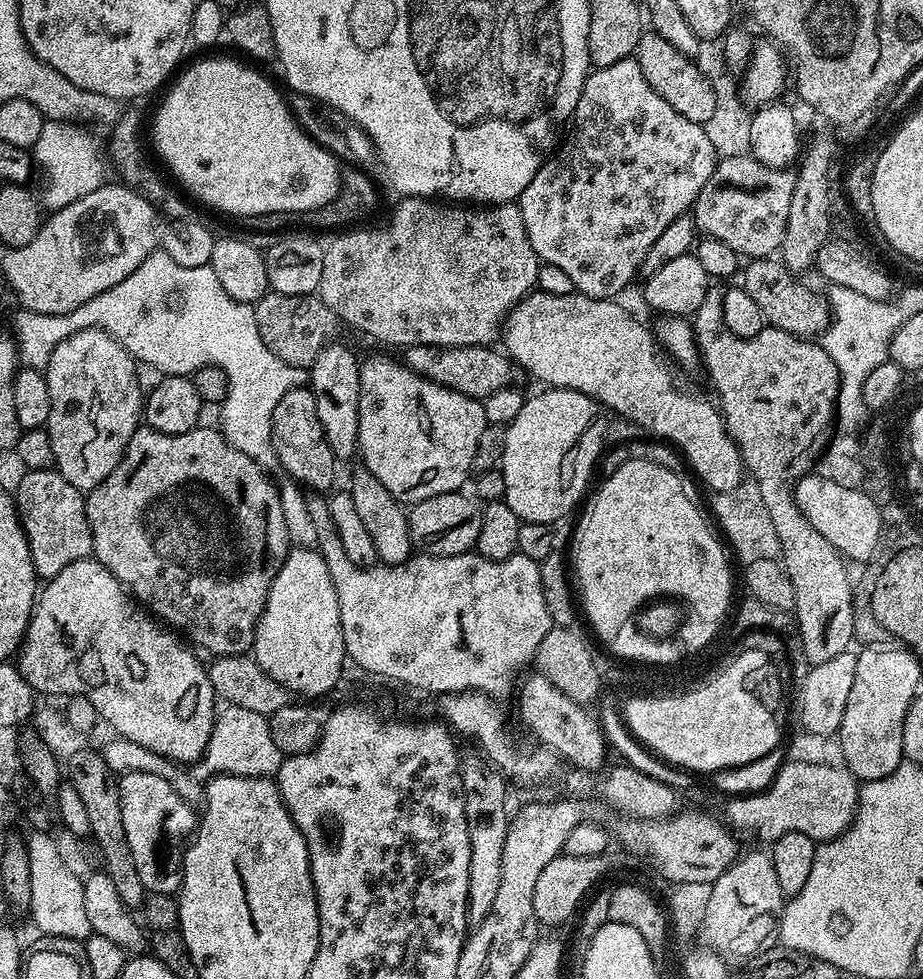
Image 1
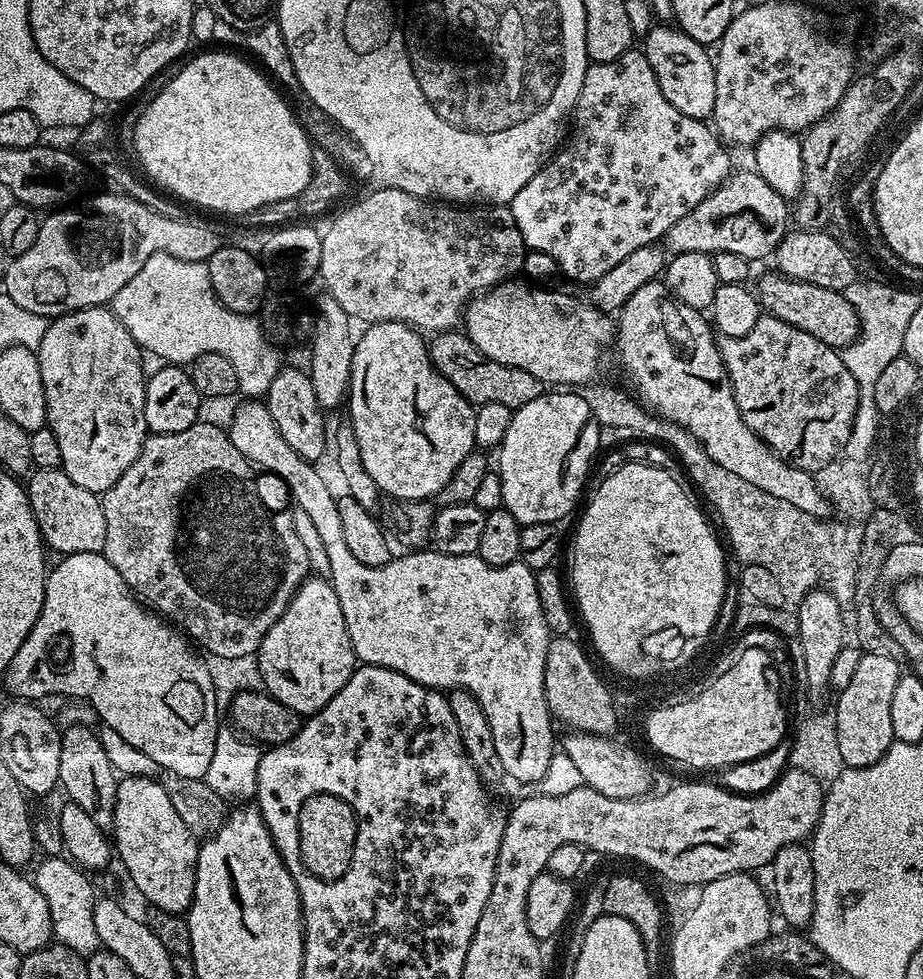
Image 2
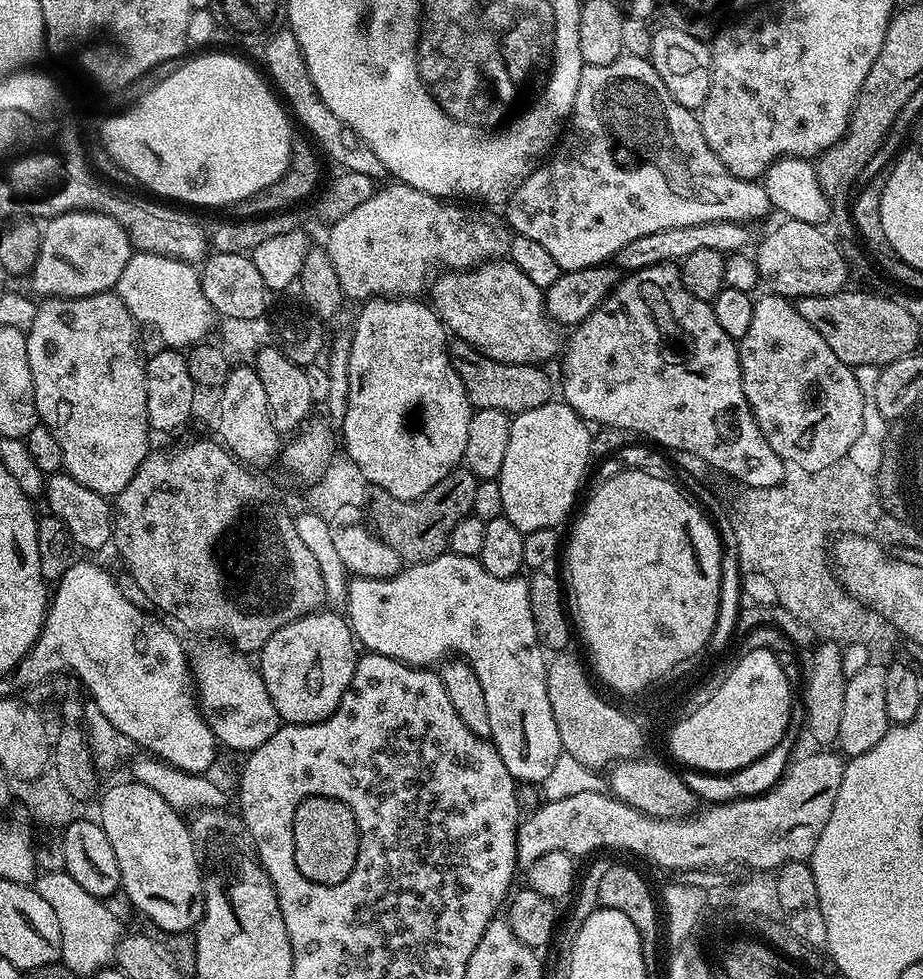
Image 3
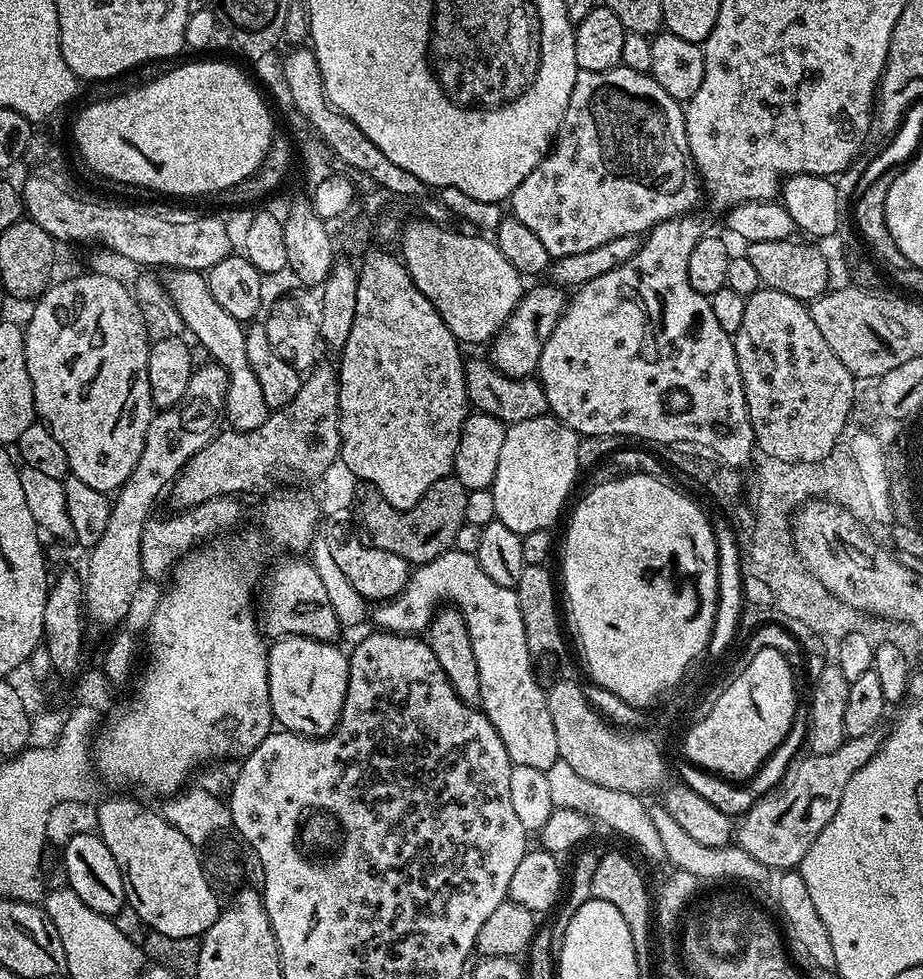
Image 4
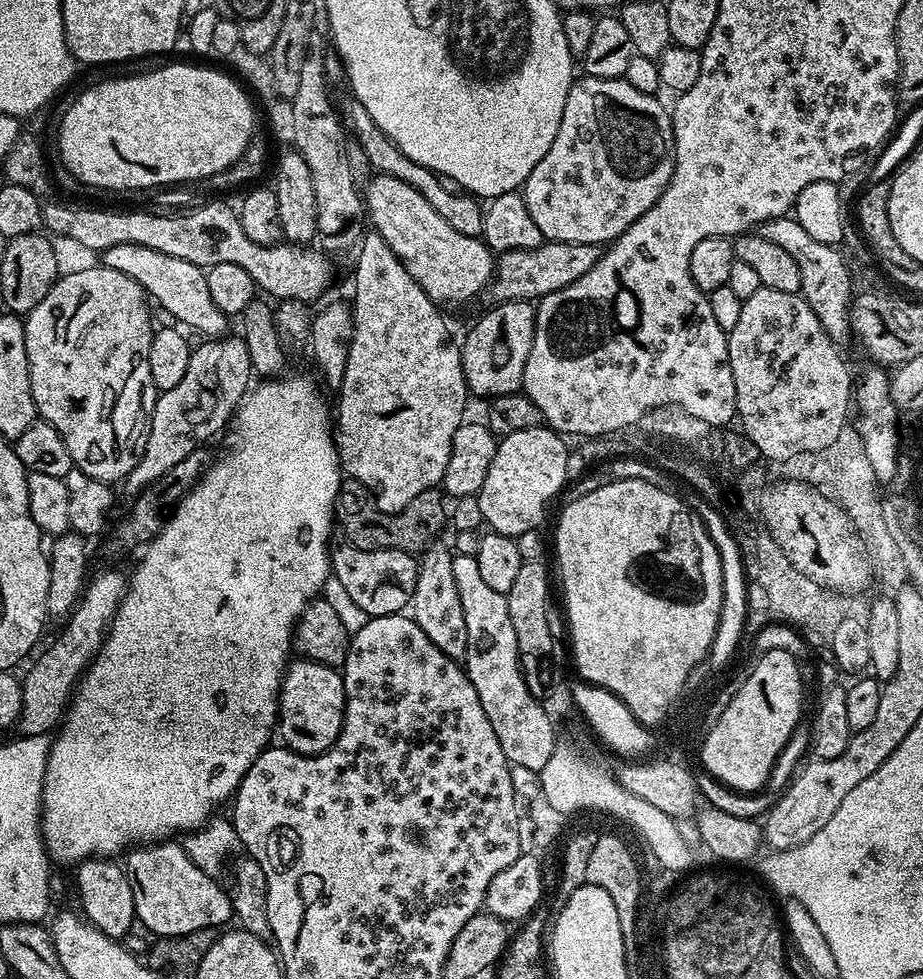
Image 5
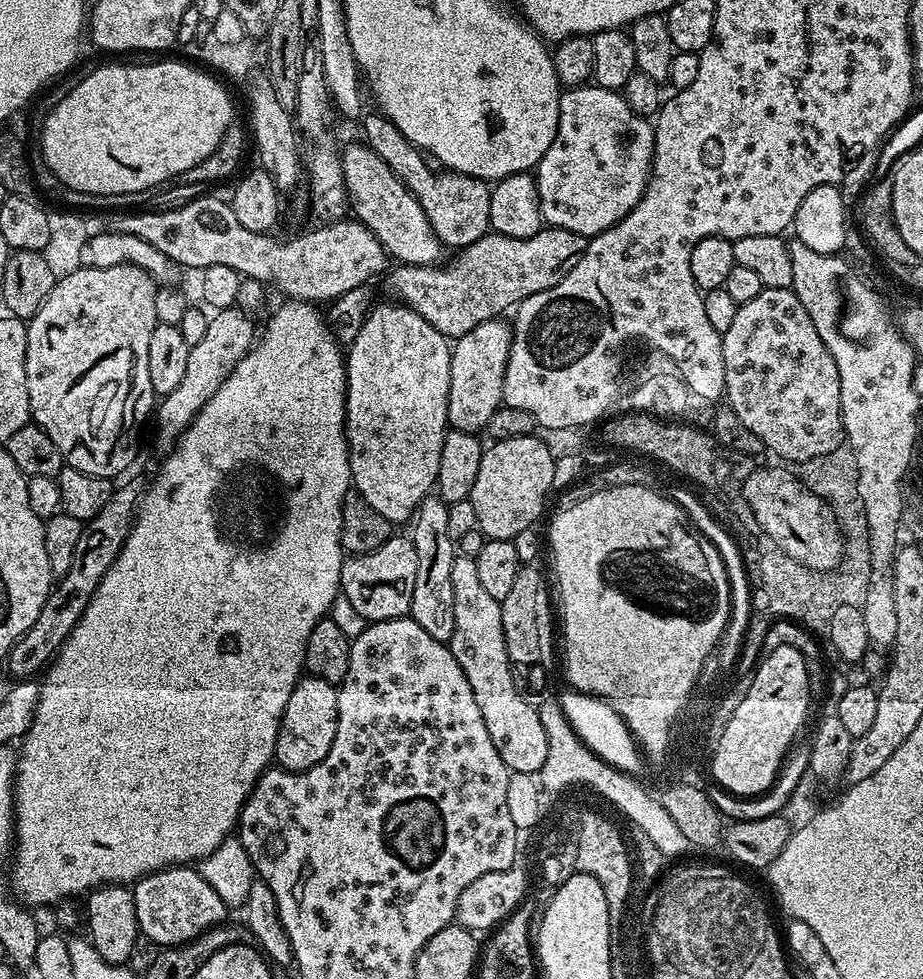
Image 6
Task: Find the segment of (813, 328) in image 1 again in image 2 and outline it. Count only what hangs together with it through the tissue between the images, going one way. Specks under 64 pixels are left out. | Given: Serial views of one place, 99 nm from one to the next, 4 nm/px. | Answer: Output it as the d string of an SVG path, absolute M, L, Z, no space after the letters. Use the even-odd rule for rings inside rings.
M771 271L754 288L765 313L778 317L790 326L798 326L798 330L806 330L806 334L814 334L818 342L826 342L826 346L831 348L843 350L848 344L854 343L860 333L859 314L847 301L844 292L826 290L826 286L814 286L810 282L798 282L780 275L779 271Z

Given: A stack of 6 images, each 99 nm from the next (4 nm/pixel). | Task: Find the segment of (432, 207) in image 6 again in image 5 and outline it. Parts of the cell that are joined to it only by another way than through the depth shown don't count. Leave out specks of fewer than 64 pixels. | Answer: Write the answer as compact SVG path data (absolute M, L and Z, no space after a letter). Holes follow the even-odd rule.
M356 106L353 109L352 128L356 131L353 132L354 138L365 148L373 169L394 170L395 175L402 180L407 180L410 186L414 186L414 190L422 193L430 202L430 206L434 206L434 210L438 210L438 214L442 214L442 218L446 218L446 222L450 222L450 226L454 226L454 230L458 230L467 236L480 236L482 222L484 221L481 201L465 194L463 191L453 190L437 173L418 166L418 162L410 162L410 158L406 158L394 146L394 142L390 142L390 138L386 138L382 134L382 130L378 130L378 126L370 118L370 114L366 114L364 108Z

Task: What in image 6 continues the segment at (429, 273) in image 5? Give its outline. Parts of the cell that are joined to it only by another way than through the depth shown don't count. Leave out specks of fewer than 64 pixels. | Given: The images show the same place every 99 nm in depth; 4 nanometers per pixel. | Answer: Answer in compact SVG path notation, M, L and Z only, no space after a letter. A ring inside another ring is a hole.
M367 143L352 144L343 149L340 158L340 175L344 177L344 188L348 191L351 211L355 219L365 224L378 238L385 253L400 264L436 264L442 245L434 234L432 223L426 218L422 206L414 198L400 178L374 154Z

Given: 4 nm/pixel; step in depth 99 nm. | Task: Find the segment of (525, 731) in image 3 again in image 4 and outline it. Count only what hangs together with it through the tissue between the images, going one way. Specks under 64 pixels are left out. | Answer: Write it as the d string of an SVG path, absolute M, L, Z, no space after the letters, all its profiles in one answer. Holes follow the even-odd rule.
M449 550L439 556L437 560L430 561L429 564L421 564L409 575L404 591L398 593L393 600L386 600L377 603L371 609L370 620L377 629L385 632L398 632L401 634L420 634L428 627L428 623L432 621L432 613L441 607L442 602L447 602L451 607L457 608L466 618L466 626L470 630L470 646L474 646L474 659L478 662L478 682L480 683L480 702L479 707L490 718L490 722L494 726L494 730L498 730L498 738L502 738L502 742L506 746L506 754L512 759L513 765L518 766L534 766L537 770L547 772L554 766L556 760L559 760L558 754L558 737L554 734L554 722L550 722L550 710L548 709L548 698L545 689L540 689L540 684L536 681L536 672L532 669L534 658L530 654L530 650L526 646L526 626L522 626L522 606L518 606L518 594L516 589L507 588L506 586L498 586L498 582L493 582L491 578L484 573L482 566L478 566L475 556L470 554L462 554L455 550Z

